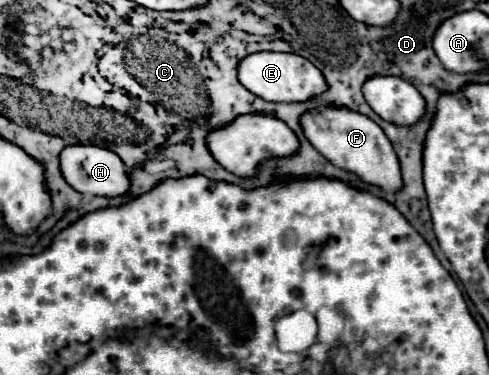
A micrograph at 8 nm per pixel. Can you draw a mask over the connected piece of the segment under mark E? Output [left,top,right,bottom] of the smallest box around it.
[237,51,327,103]

